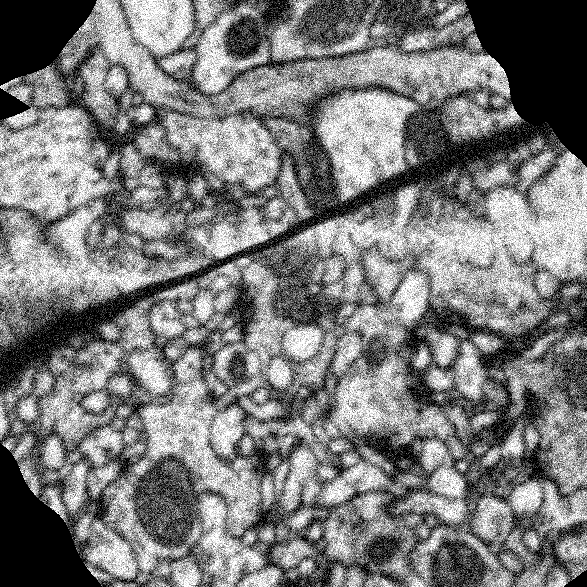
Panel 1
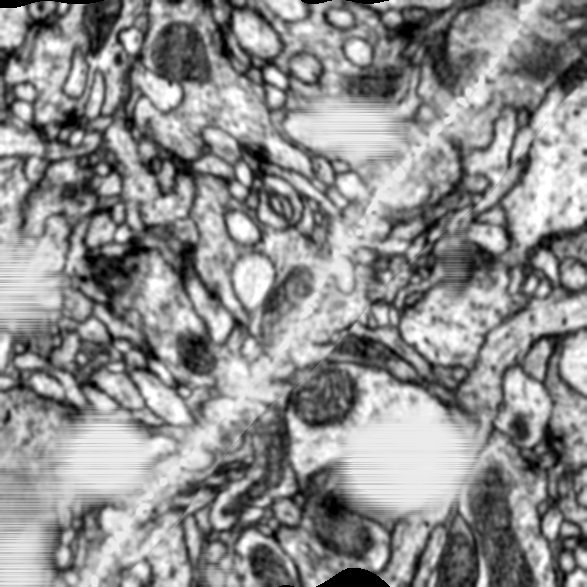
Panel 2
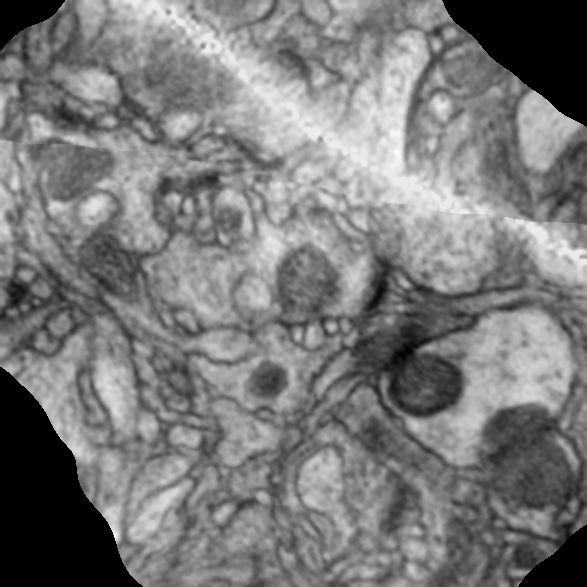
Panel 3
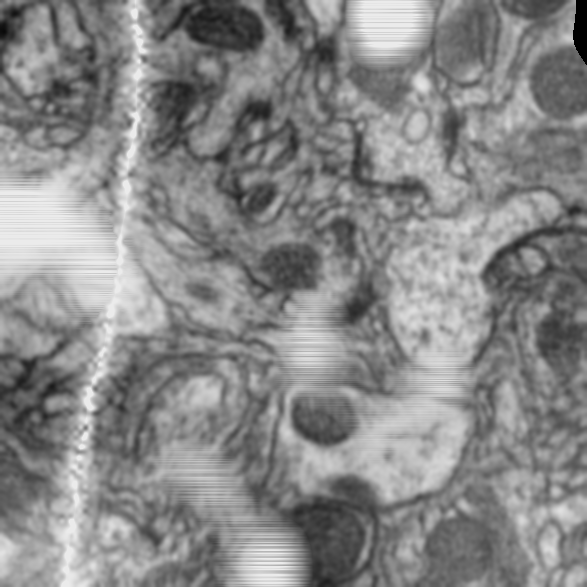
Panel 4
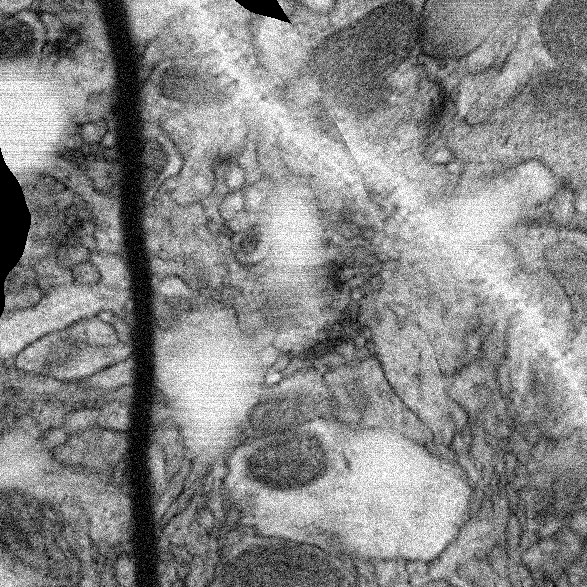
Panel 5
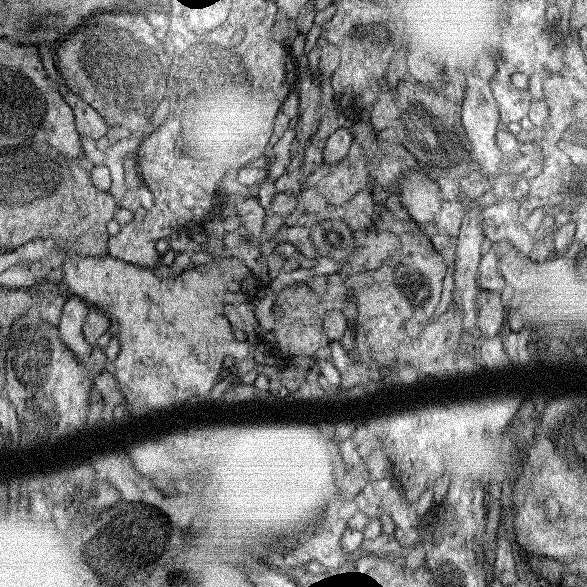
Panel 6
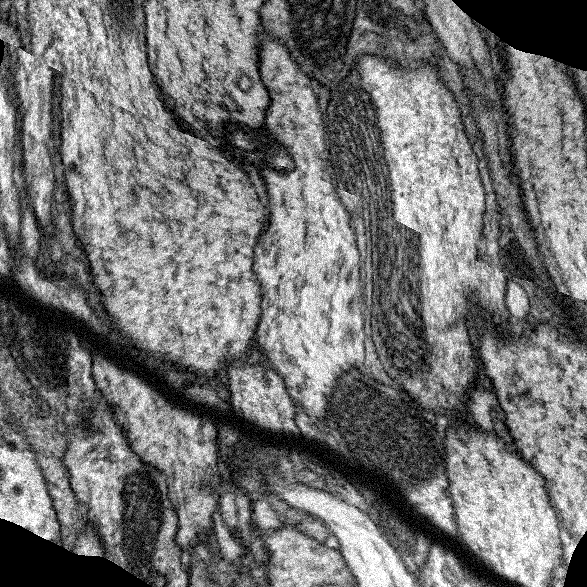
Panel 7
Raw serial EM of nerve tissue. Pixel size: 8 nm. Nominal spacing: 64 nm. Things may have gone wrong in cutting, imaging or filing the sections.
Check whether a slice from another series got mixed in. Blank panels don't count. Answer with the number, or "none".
7

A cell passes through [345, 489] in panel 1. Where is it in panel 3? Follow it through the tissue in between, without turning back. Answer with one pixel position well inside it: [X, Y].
[146, 371]

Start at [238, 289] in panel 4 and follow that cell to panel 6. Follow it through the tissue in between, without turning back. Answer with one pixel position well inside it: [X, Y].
[413, 281]

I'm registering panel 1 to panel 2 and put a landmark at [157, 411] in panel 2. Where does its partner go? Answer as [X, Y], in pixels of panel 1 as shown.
[419, 314]

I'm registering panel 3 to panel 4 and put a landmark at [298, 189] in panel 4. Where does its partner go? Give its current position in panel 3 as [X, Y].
[253, 203]

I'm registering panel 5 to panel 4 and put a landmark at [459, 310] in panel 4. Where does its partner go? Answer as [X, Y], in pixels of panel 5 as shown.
[438, 312]

